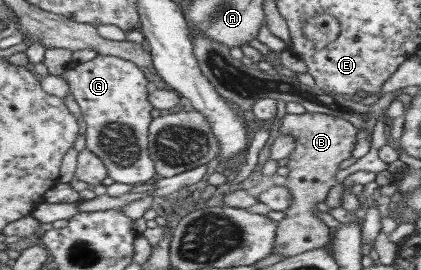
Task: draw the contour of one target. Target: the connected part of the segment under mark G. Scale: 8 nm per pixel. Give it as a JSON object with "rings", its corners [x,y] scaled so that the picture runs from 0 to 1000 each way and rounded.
{"rings":[[[228,207],[211,230],[162,233],[143,289],[164,311],[169,352],[192,396],[197,452],[207,463],[200,496],[202,544],[245,596],[257,630],[257,656],[273,678],[311,689],[347,678],[361,663],[371,630],[352,567],[352,478],[366,444],[359,433],[359,411],[366,400],[354,385],[352,300],[340,267],[321,237],[290,222],[285,211]]]}

